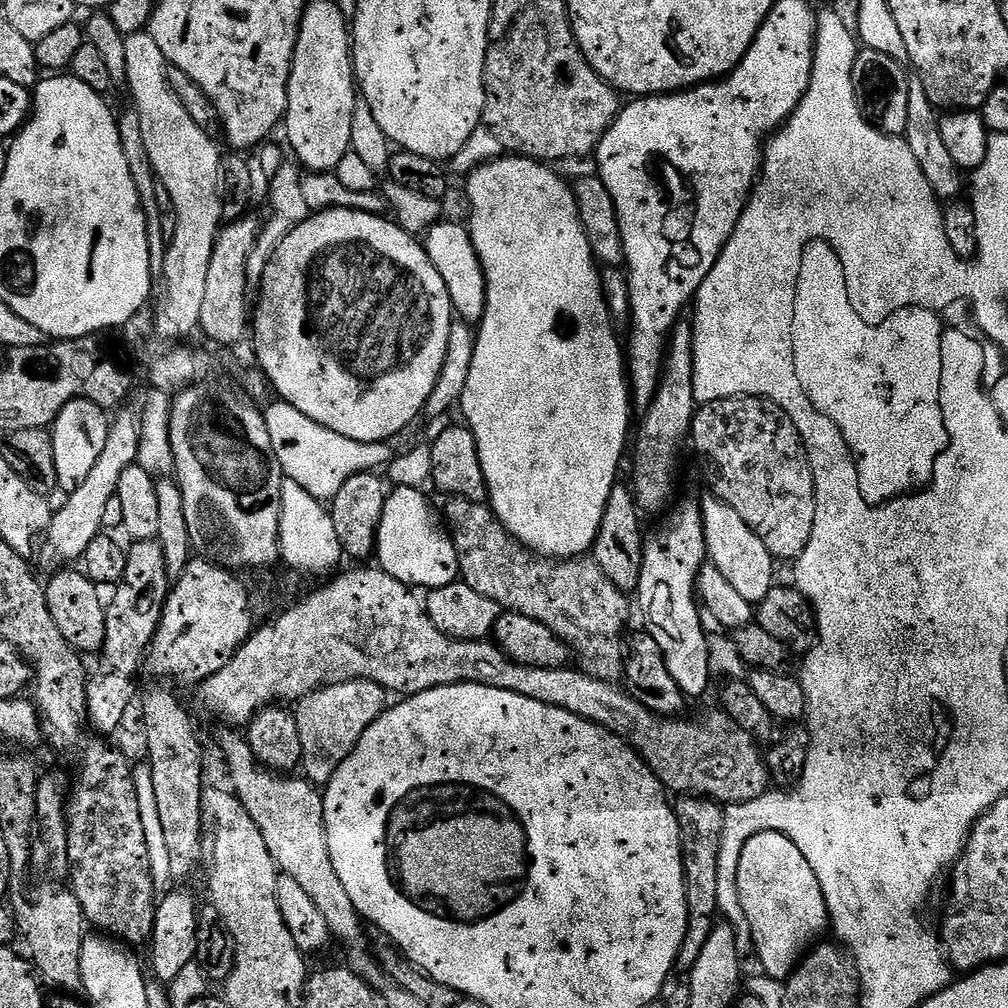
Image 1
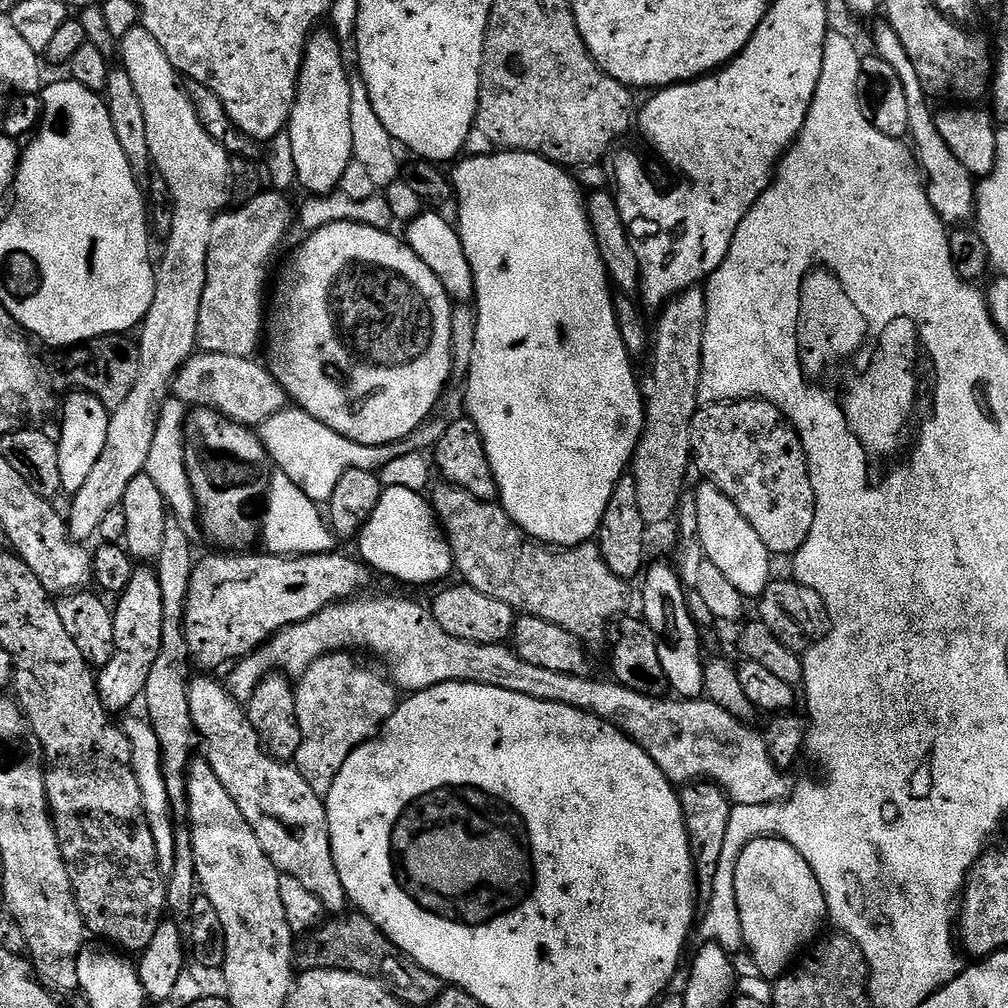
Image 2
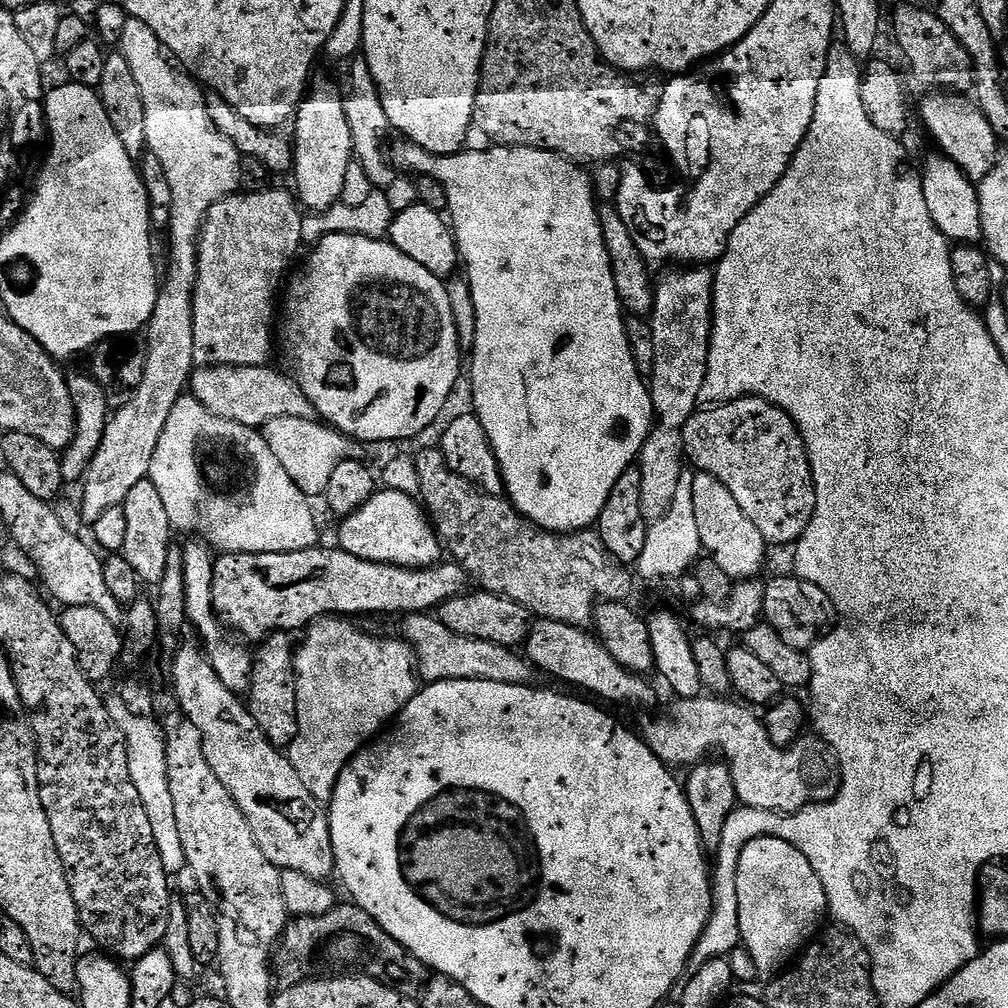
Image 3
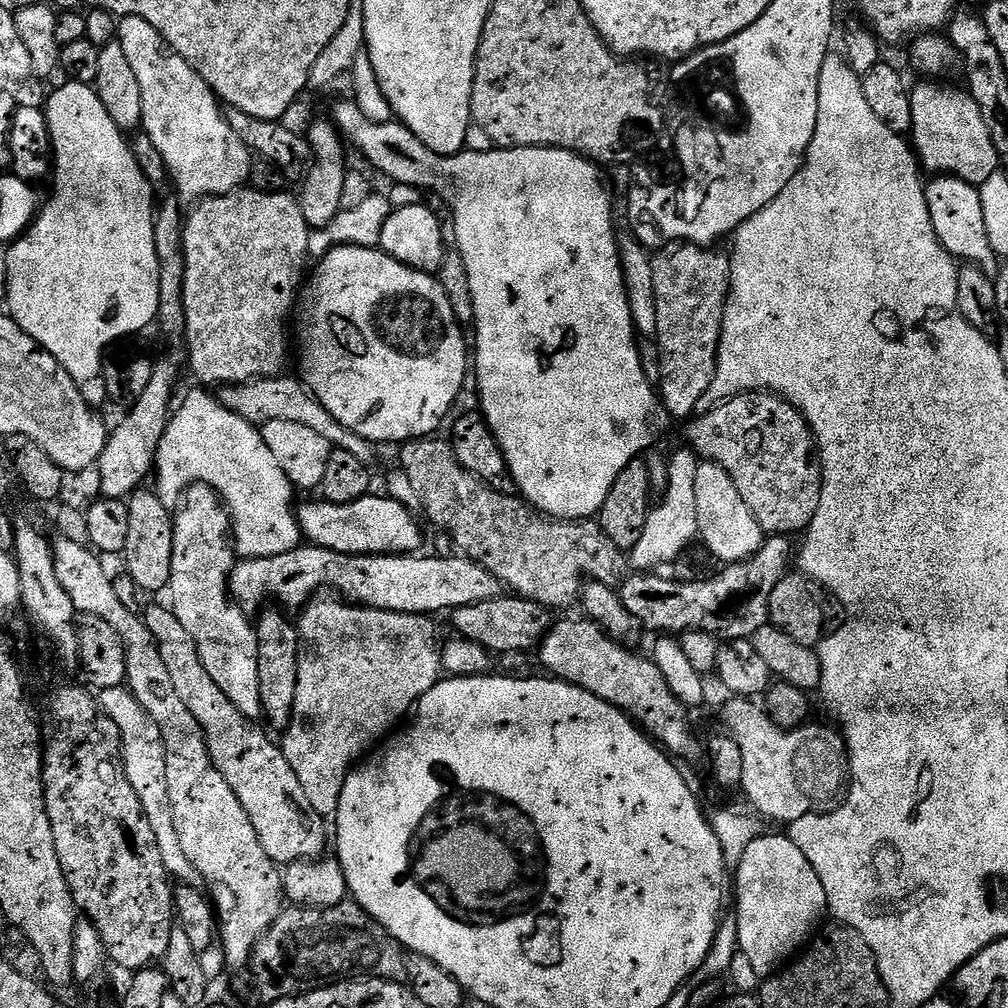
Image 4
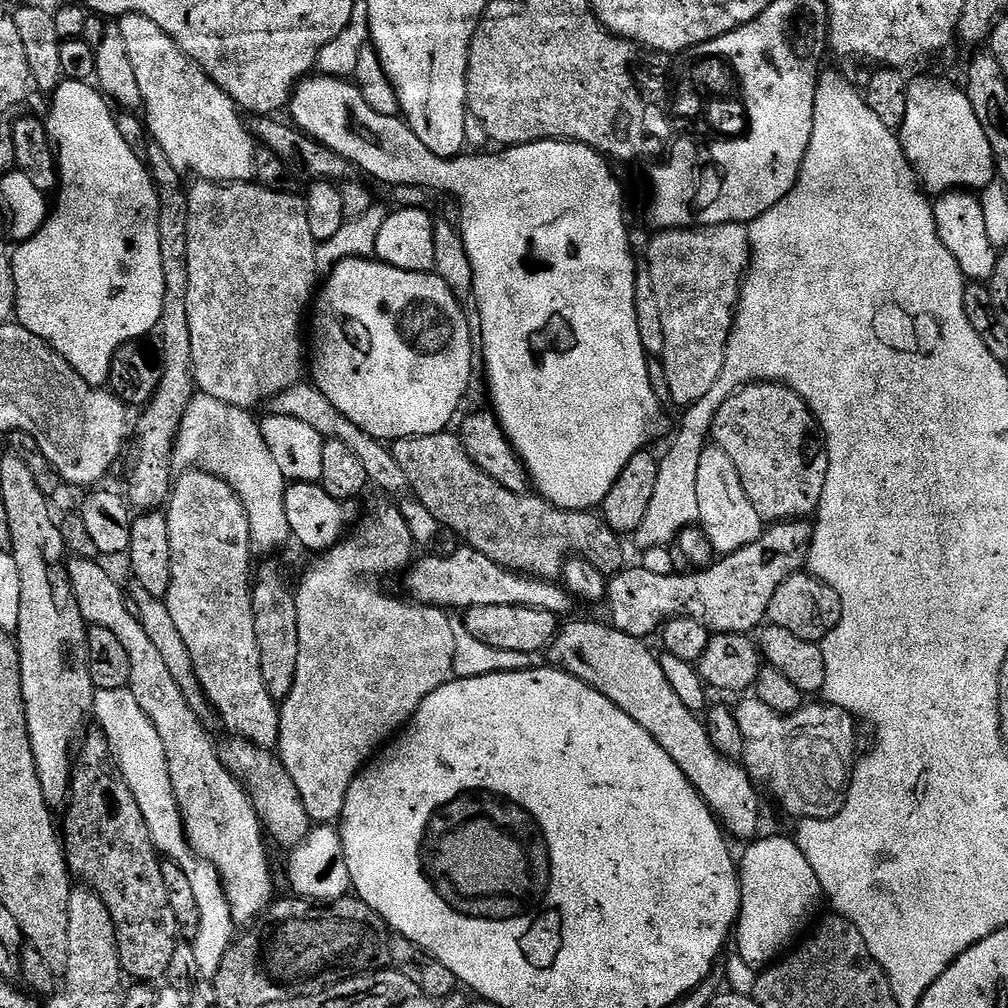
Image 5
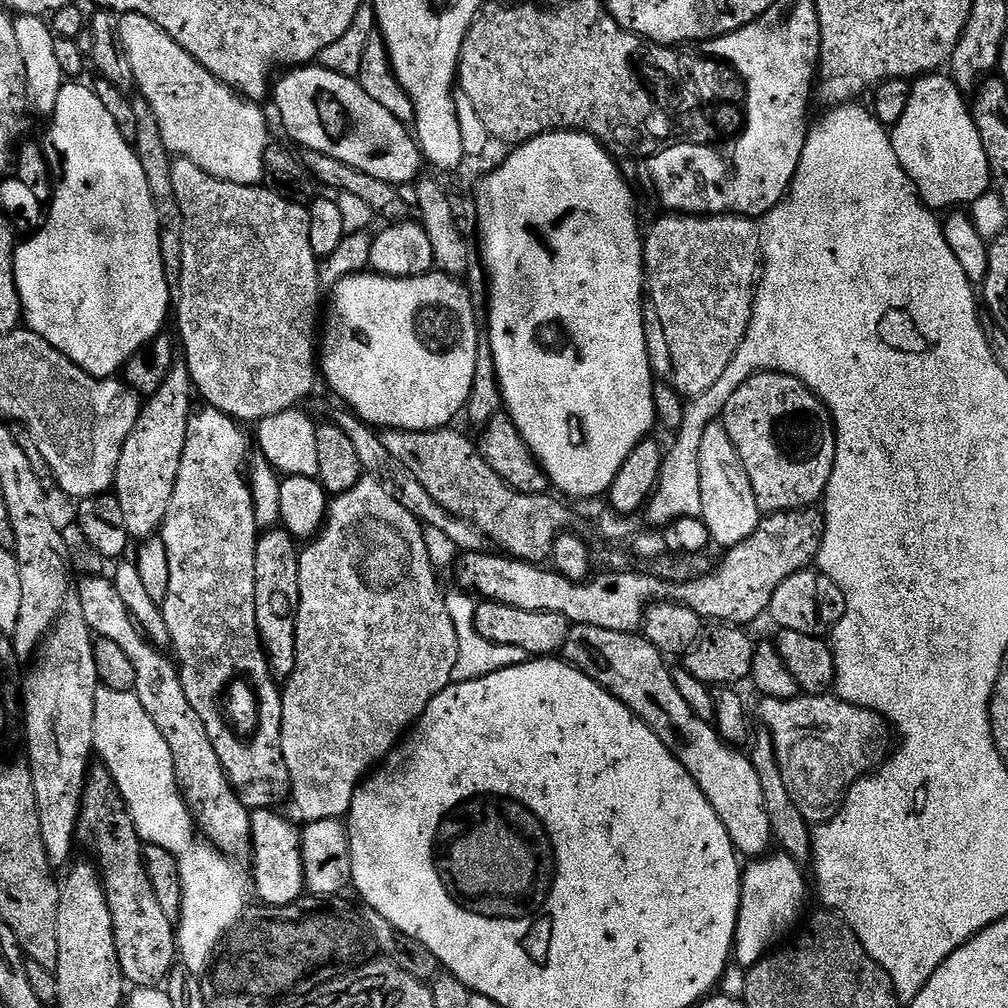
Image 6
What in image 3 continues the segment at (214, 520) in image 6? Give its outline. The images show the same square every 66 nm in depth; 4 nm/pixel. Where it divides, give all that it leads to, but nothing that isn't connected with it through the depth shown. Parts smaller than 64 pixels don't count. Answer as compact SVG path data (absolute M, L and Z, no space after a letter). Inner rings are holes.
M192 538L189 544L183 545L184 573L186 574L186 610L188 611L187 623L193 624L200 631L199 639L206 649L208 661L214 666L218 678L222 678L225 686L237 694L247 693L252 685L252 666L254 652L243 639L237 638L229 629L220 623L219 616L214 610L214 566L216 556L213 549L203 539Z

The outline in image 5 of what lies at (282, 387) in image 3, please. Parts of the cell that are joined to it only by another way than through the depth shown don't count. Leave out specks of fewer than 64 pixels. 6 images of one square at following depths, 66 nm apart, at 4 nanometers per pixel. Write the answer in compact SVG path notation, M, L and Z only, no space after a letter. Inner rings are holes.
M299 382L291 386L290 390L282 390L282 394L275 396L270 402L271 415L284 415L286 418L296 418L301 422L306 422L311 429L316 430L324 440L337 440L354 450L354 454L361 460L362 466L366 469L369 485L381 488L384 492L404 492L409 491L408 479L402 470L402 466L392 456L391 447L383 440L375 440L366 430L358 430L354 422L350 422L344 414L339 413L331 404L330 398L322 394L315 384L311 382Z

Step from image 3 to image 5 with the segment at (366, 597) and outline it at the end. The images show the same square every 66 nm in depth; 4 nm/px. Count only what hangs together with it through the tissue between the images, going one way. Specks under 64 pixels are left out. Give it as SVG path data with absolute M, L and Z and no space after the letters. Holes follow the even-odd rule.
M460 546L457 552L452 552L449 556L428 556L425 560L419 560L406 572L407 595L417 604L428 604L432 608L445 610L467 610L474 606L526 606L545 608L558 618L567 617L567 612L574 605L574 598L567 588L506 570L498 566L494 558L486 558L486 554L478 554L478 550L467 546Z

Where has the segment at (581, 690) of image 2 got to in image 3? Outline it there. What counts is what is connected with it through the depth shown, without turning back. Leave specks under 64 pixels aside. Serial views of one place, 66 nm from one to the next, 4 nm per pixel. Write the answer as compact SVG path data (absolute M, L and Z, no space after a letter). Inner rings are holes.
M408 614L403 620L403 639L412 645L418 661L419 675L425 681L489 680L503 684L533 683L534 669L519 651L503 648L494 642L482 642L478 638L462 638L454 634L454 630L446 630L446 626L442 626L439 618L432 614ZM701 694L689 700L677 699L675 703L668 716L652 716L645 722L642 738L646 746L669 766L691 766L715 756L722 758L732 771L736 798L743 807L791 814L809 804L827 804L840 792L840 760L832 753L832 747L815 735L805 735L788 748L779 748L770 740L763 719L756 717L751 707L735 699Z

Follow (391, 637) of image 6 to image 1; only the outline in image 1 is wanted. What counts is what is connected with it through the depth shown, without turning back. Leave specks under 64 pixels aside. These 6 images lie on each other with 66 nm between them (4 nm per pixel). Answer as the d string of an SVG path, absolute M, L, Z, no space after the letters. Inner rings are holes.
M346 680L342 684L326 684L295 705L298 734L302 738L302 772L313 785L326 786L334 778L338 766L358 746L362 734L378 719L386 707L384 687L372 680Z

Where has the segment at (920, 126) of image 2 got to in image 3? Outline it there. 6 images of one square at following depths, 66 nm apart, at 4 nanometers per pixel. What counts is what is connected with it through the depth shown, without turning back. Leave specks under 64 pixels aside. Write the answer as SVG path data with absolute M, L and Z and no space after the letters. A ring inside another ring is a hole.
M935 154L924 160L922 167L922 194L926 194L926 206L930 209L930 218L934 218L934 226L953 245L976 244L984 234L984 210L982 192L948 156Z

